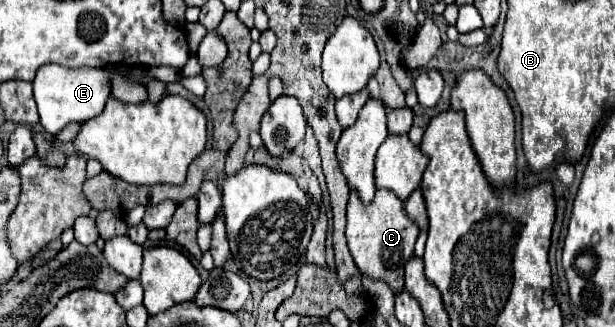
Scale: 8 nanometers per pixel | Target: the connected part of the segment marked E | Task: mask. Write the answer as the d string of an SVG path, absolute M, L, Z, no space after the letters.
M45 64L39 68L33 90L35 102L39 108L41 124L49 134L61 132L69 122L87 122L89 118L99 116L103 112L109 96L111 96L113 68L65 68L59 64Z

